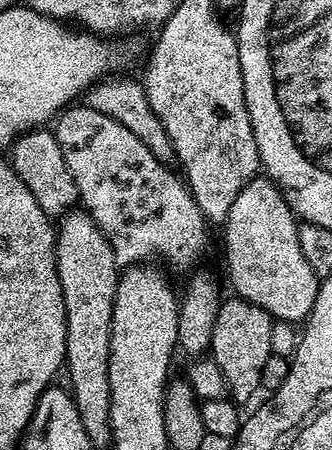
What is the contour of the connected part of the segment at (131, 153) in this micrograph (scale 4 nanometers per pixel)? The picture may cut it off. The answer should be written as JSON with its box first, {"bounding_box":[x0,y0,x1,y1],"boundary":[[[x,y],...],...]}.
{"bounding_box":[55,106,210,268],"boundary":[[[87,106],[65,108],[55,124],[56,141],[76,183],[79,203],[110,242],[117,265],[135,266],[149,258],[156,258],[152,256],[161,256],[165,260],[163,261],[165,265],[173,264],[176,268],[188,268],[203,258],[204,251],[208,248],[210,231],[208,221],[204,219],[198,202],[194,202],[187,183],[177,173],[176,177],[169,165],[154,158],[154,154],[150,154],[150,150],[142,146],[138,134],[130,134],[130,130],[114,122],[114,118],[98,114],[98,110]]]}

